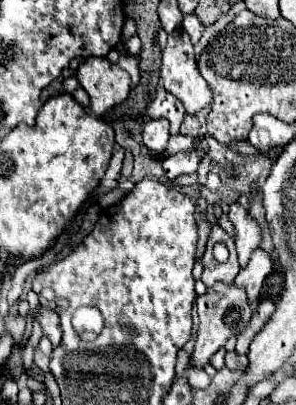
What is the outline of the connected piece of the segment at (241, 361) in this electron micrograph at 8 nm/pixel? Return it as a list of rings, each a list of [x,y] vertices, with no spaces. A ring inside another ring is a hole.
[[[227,351],[227,355],[225,355],[225,365],[229,367],[229,369],[245,369],[247,367],[247,357],[245,355],[239,355],[239,353],[235,353],[235,351]]]

